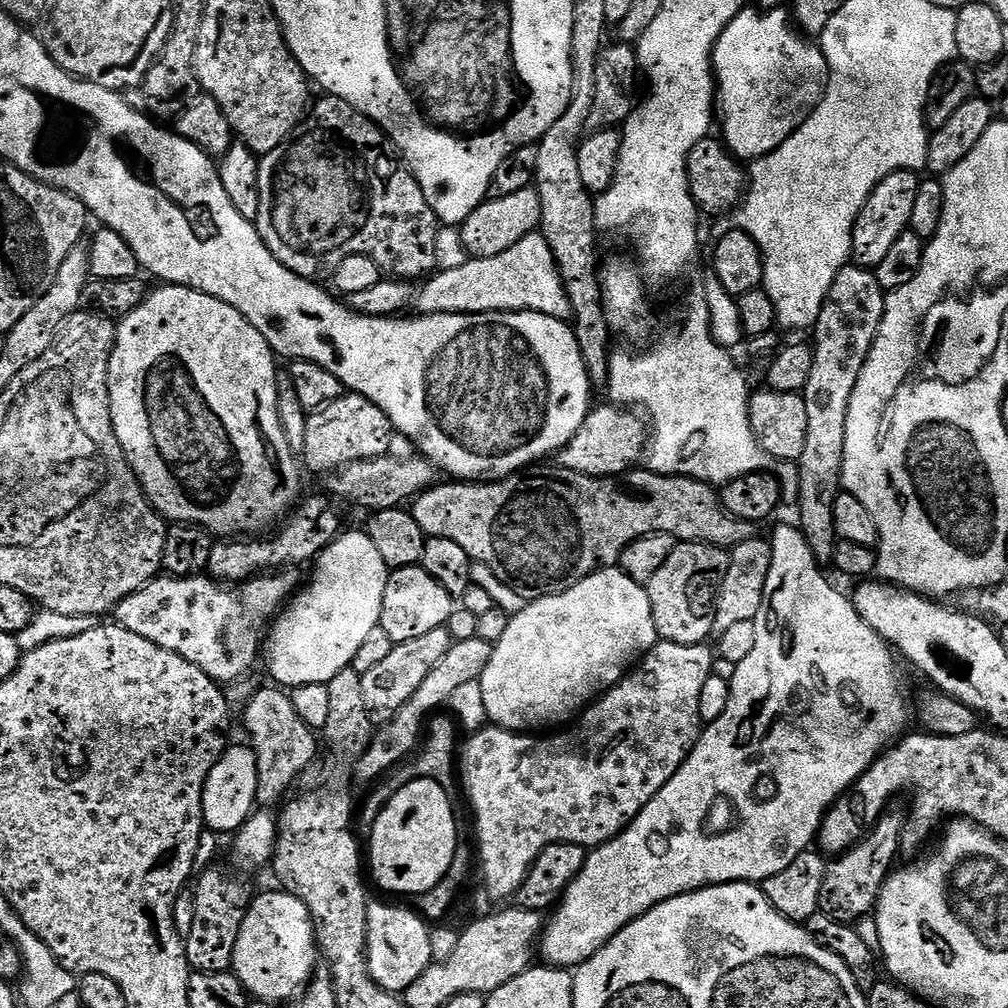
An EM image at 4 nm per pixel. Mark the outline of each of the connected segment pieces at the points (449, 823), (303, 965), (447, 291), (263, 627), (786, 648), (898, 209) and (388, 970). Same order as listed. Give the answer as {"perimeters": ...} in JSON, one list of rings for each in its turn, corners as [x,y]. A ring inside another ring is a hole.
{"perimeters":[[[[411,780],[408,784],[401,784],[400,788],[394,794],[394,798],[388,800],[386,807],[379,809],[375,813],[376,821],[372,824],[372,845],[367,845],[366,860],[372,863],[372,876],[376,879],[376,884],[384,892],[397,892],[400,896],[413,896],[419,898],[425,892],[434,890],[434,886],[438,886],[438,882],[442,882],[442,878],[450,870],[450,866],[454,862],[458,851],[458,843],[456,844],[456,812],[452,809],[452,800],[449,789],[443,788],[436,780]]],[[[275,891],[257,895],[245,912],[231,967],[249,997],[268,1004],[295,1001],[318,968],[316,925],[308,907],[288,892]]],[[[539,231],[522,238],[522,242],[510,246],[510,250],[503,254],[494,254],[494,258],[470,258],[462,266],[437,271],[429,275],[420,286],[414,296],[414,308],[417,313],[425,316],[475,312],[541,312],[556,320],[567,321],[572,315],[564,283],[556,269],[554,254]]],[[[280,570],[275,574],[254,576],[243,584],[222,584],[204,574],[183,578],[160,574],[142,590],[122,601],[116,608],[114,620],[126,630],[142,634],[142,638],[186,658],[186,662],[194,662],[198,670],[205,672],[217,684],[229,686],[235,680],[242,679],[255,666],[256,655],[259,652],[261,655],[270,625],[289,597],[297,591],[298,583],[292,575],[291,571]]],[[[795,523],[780,524],[773,530],[772,536],[770,535],[770,543],[772,546],[772,561],[770,562],[770,574],[766,574],[766,590],[764,591],[764,601],[762,602],[762,610],[756,616],[756,629],[758,630],[758,639],[756,645],[753,647],[752,652],[747,658],[742,658],[740,664],[735,665],[733,676],[730,676],[730,683],[728,689],[730,690],[730,702],[726,702],[726,710],[722,710],[722,714],[717,720],[711,721],[701,731],[700,740],[692,748],[691,754],[686,758],[686,762],[674,774],[674,778],[670,778],[670,782],[666,782],[666,786],[662,786],[662,790],[658,790],[658,794],[642,811],[638,814],[638,818],[632,820],[632,825],[625,830],[622,834],[618,834],[612,840],[607,840],[606,843],[600,845],[599,848],[591,849],[588,852],[588,860],[582,866],[582,870],[578,874],[578,878],[574,878],[574,882],[564,891],[562,899],[557,903],[554,911],[551,913],[550,919],[547,921],[546,927],[538,941],[539,955],[544,955],[549,965],[565,970],[575,970],[584,964],[593,956],[598,954],[598,950],[602,950],[602,946],[606,946],[613,940],[618,933],[621,932],[628,924],[633,924],[638,917],[644,916],[653,908],[662,902],[666,902],[670,898],[678,898],[687,892],[697,892],[699,888],[708,888],[712,884],[739,884],[741,882],[762,882],[766,878],[770,878],[774,874],[779,874],[781,870],[786,870],[786,866],[790,866],[790,862],[794,862],[794,858],[798,858],[798,854],[809,851],[813,847],[814,841],[817,839],[820,824],[824,820],[824,815],[827,814],[829,808],[836,803],[838,797],[844,795],[849,788],[855,784],[862,774],[866,774],[866,770],[873,764],[877,758],[880,757],[881,752],[889,747],[893,742],[900,739],[905,735],[908,724],[908,704],[904,701],[904,684],[900,681],[900,672],[896,669],[897,657],[894,655],[893,649],[885,642],[879,634],[875,632],[870,626],[866,626],[866,622],[858,614],[856,607],[852,605],[851,599],[847,595],[843,596],[830,581],[824,577],[825,569],[818,563],[816,555],[810,550],[810,546],[806,542],[803,532]]],[[[895,172],[874,186],[852,227],[851,259],[860,267],[875,270],[878,262],[886,258],[886,253],[894,246],[894,242],[898,242],[902,233],[909,231],[910,213],[920,182],[921,177],[916,172]]],[[[392,904],[368,905],[368,965],[378,986],[403,994],[434,963],[430,950],[430,928],[423,916]]]]}

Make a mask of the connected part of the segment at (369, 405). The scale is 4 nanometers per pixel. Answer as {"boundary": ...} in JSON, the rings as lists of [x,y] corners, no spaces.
{"boundary":[[[348,392],[330,402],[330,406],[308,416],[302,464],[307,471],[309,468],[312,472],[327,474],[350,462],[387,456],[391,449],[388,447],[392,444],[392,436],[394,437],[394,429],[384,411],[374,406],[370,398],[359,396],[356,392]]]}

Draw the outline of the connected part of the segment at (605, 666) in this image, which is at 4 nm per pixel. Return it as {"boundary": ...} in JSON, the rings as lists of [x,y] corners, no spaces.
{"boundary":[[[619,567],[598,571],[593,576],[586,577],[582,582],[570,586],[565,592],[559,592],[556,596],[544,596],[541,600],[525,603],[523,610],[515,613],[509,619],[506,626],[506,634],[502,634],[502,638],[492,649],[490,666],[486,666],[486,670],[479,678],[487,719],[493,725],[506,728],[510,732],[522,732],[525,734],[532,734],[537,730],[552,730],[557,726],[567,725],[573,718],[579,717],[593,700],[603,696],[611,688],[616,687],[617,682],[627,676],[656,643],[658,643],[658,637],[654,626],[654,610],[648,597],[648,589],[645,585],[631,580],[626,573],[620,571]]]}

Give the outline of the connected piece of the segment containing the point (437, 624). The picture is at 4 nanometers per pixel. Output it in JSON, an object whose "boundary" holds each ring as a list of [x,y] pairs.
{"boundary":[[[411,564],[405,568],[394,568],[388,573],[386,594],[382,594],[382,614],[378,627],[390,634],[393,644],[410,642],[413,638],[422,638],[422,634],[430,634],[430,630],[438,630],[447,625],[454,607],[454,597],[437,580],[430,578],[425,568]]]}

